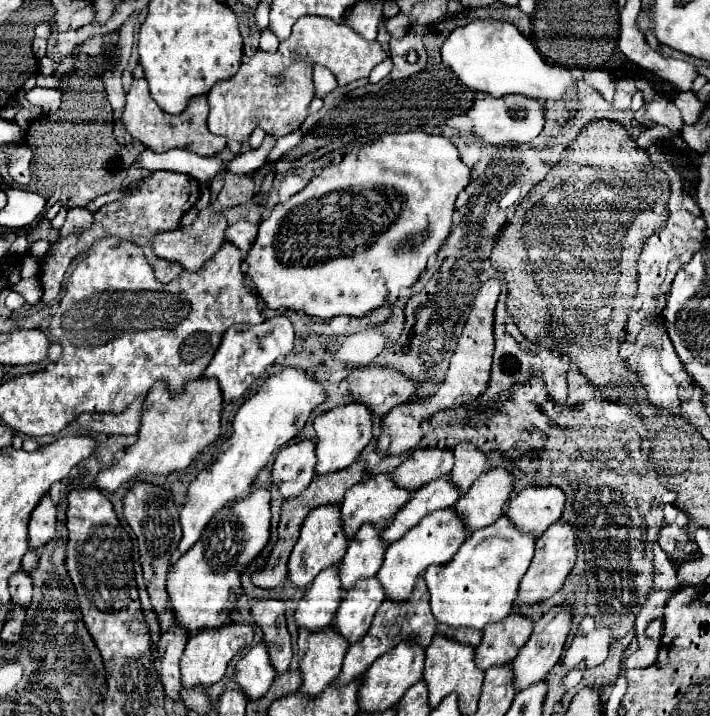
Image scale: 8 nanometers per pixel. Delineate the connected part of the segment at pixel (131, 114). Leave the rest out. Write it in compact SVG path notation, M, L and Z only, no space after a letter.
M135 78L131 90L127 92L127 104L123 110L123 124L131 132L131 136L139 142L143 142L147 148L153 152L167 152L173 148L183 148L183 150L193 150L201 156L213 156L215 152L221 152L227 146L225 136L215 136L207 128L207 98L197 96L191 98L187 108L181 114L167 114L163 112L157 102L149 94L149 84L145 78Z

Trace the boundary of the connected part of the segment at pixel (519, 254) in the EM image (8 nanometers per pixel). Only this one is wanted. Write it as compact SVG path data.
M615 120L587 124L563 158L567 160L557 162L545 180L531 188L513 218L503 226L491 252L491 266L509 288L507 314L513 318L521 316L513 320L521 324L521 334L529 334L531 340L547 344L571 360L571 354L619 350L619 334L625 330L637 292L639 252L647 238L665 226L669 216L669 178L649 160L645 150L635 146L629 132Z

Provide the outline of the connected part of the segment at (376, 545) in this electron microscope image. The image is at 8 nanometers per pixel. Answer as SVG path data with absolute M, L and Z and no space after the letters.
M363 524L363 528L359 528L359 532L347 548L347 554L339 564L341 588L347 592L359 580L373 578L381 568L383 556L385 548L379 540L379 532L371 524Z

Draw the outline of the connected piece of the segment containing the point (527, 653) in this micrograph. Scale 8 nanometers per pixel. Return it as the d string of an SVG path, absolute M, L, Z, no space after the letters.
M559 606L549 610L539 622L535 622L533 634L529 636L527 644L519 650L517 658L511 664L511 668L513 668L513 684L515 684L517 692L529 688L531 684L537 684L539 680L545 680L545 676L553 670L553 666L561 658L563 644L565 644L565 638L569 634L569 626L571 626L571 610L559 608Z

